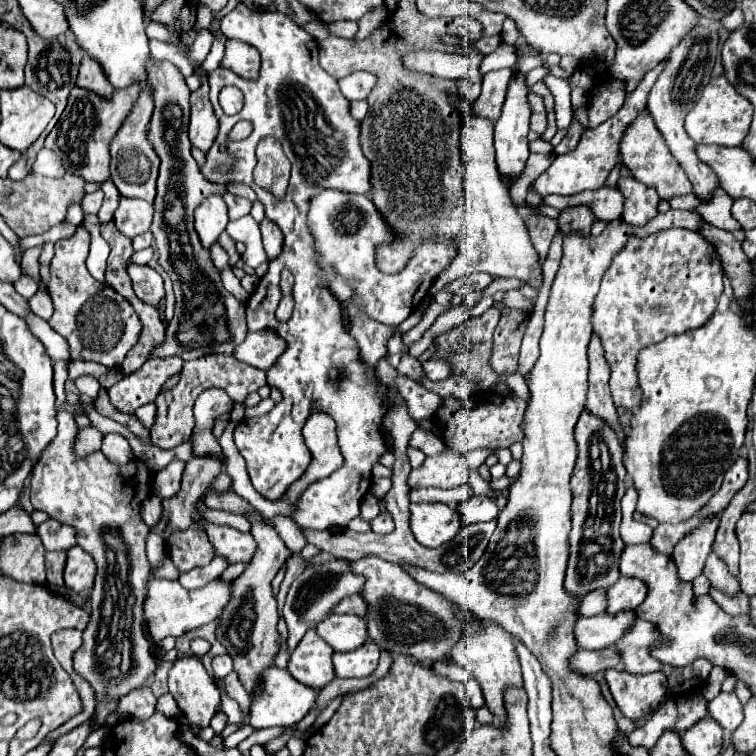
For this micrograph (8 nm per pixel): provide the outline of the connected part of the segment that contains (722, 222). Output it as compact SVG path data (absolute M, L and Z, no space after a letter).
M717 187L717 191L713 193L713 199L709 203L701 204L695 211L711 225L717 225L721 229L741 229L739 223L733 219L731 215L731 203L733 199L725 193L725 189Z

